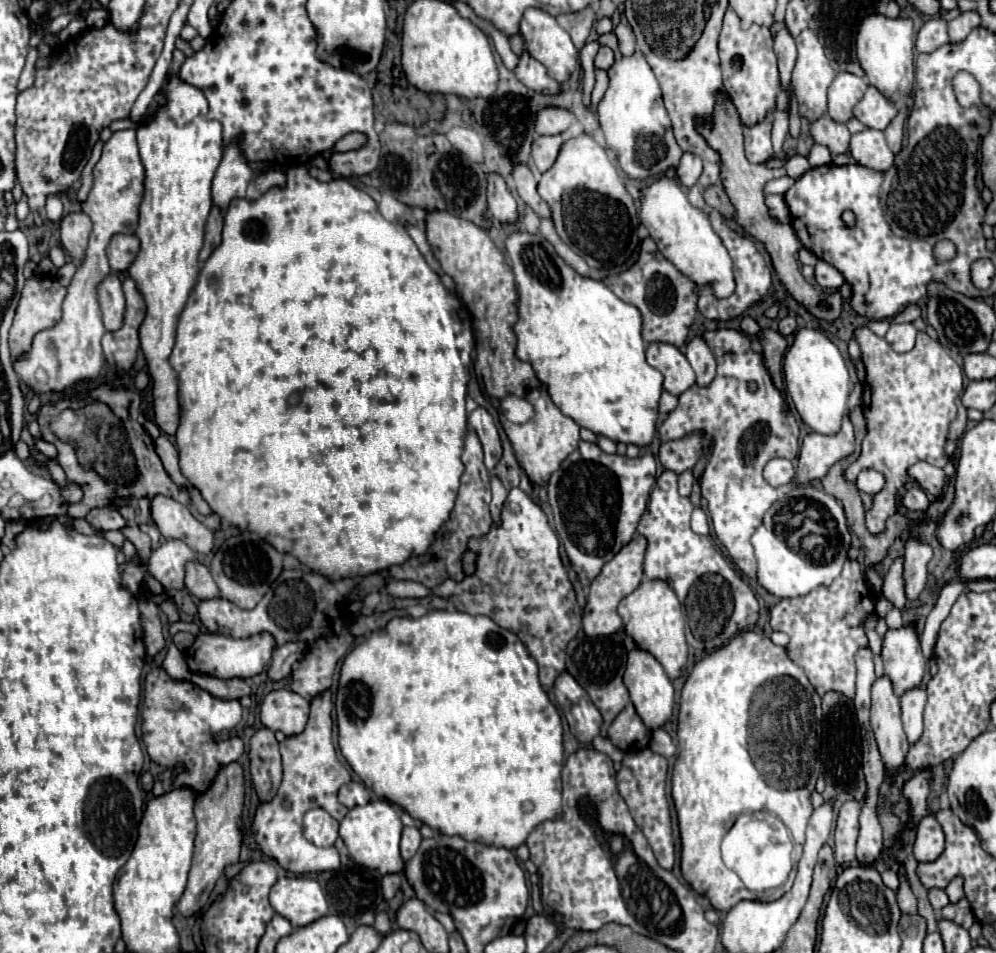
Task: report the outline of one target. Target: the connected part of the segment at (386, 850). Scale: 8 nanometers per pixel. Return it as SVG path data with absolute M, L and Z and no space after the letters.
M376 800L376 802L368 802L366 806L356 806L356 808L348 810L346 818L340 822L340 838L348 846L350 856L360 866L378 870L384 876L384 874L402 872L402 868L404 868L404 860L400 856L402 828L404 828L404 824L398 816L398 812L392 808L392 804L386 800Z

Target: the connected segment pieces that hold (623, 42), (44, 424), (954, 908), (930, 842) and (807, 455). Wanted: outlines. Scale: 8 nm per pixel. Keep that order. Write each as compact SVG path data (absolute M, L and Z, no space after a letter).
M620 24L616 30L616 36L618 36L618 42L620 42L620 52L622 56L630 56L634 52L634 46L636 46L636 40L634 40L634 32L628 24Z
M58 402L56 404L44 404L38 410L38 422L40 422L40 428L42 428L42 440L46 440L46 442L56 446L58 456L54 460L64 468L68 482L74 482L74 484L82 486L84 500L80 504L72 504L68 508L68 516L84 518L88 514L88 510L104 508L106 506L106 496L110 496L110 492L114 492L114 488L110 488L110 484L106 484L104 480L98 480L98 476L94 476L94 472L82 472L82 468L78 468L78 460L74 460L74 452L70 452L70 444L58 440L50 432L48 416L50 416L50 412L54 412L54 408L58 408Z
M962 898L958 904L948 904L946 908L942 908L942 910L940 910L940 916L942 916L942 920L956 922L956 924L960 924L960 926L966 928L966 930L976 922L970 904L968 904L968 900L964 900L964 898Z
M928 814L920 820L916 842L914 842L914 858L918 862L934 862L944 852L944 832L938 820Z
M850 414L844 416L838 434L826 436L810 432L802 440L802 450L798 456L798 484L808 484L810 480L826 476L828 468L840 458L854 450L854 426Z

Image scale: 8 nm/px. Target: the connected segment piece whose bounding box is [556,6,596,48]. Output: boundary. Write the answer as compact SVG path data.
M592 6L580 10L580 12L572 12L572 14L560 14L558 24L572 36L572 42L576 48L582 48L586 44L586 38L596 22L596 12L592 10Z

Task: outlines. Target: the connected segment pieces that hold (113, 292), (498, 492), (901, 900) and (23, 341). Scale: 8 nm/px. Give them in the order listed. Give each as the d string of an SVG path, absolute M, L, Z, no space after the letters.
M108 276L98 286L98 298L104 314L104 328L118 330L124 324L124 292L118 276Z
M492 476L492 504L490 504L490 510L492 510L492 522L496 526L500 526L500 512L502 512L502 504L504 504L506 496L508 496L508 492L502 486L502 482L496 476Z
M904 868L898 870L898 876L900 876L900 882L902 882L902 884L900 884L900 890L898 890L898 906L900 906L902 912L914 914L914 912L916 912L916 898L914 898L914 894L912 894L906 878L904 878Z
M34 276L30 280L26 280L26 286L22 290L22 298L18 304L18 312L14 316L14 324L10 328L10 354L12 360L20 360L24 354L28 354L32 340L38 332L48 330L52 326L56 326L62 318L62 300L66 296L66 288L58 284L56 278L50 276Z

